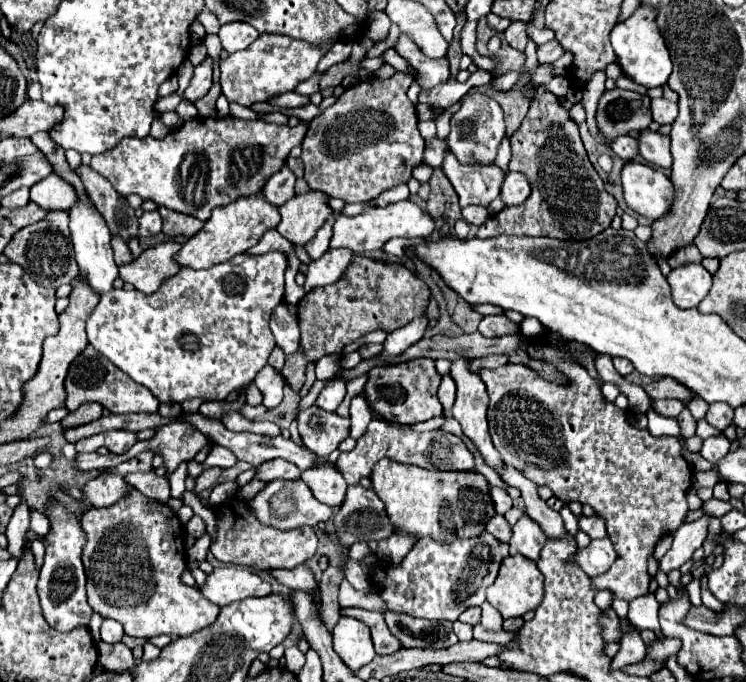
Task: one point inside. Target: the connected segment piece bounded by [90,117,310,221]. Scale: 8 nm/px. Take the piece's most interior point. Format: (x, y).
(205, 163)

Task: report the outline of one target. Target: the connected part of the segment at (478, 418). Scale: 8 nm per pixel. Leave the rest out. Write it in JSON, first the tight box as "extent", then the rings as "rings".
{"extent":[450,357,502,469],"rings":[[[458,357],[456,361],[452,361],[452,369],[450,369],[450,375],[452,379],[456,381],[456,387],[458,387],[458,395],[456,395],[456,403],[452,407],[452,415],[454,419],[460,421],[462,425],[462,431],[464,435],[468,435],[478,451],[482,453],[482,457],[486,459],[486,463],[492,467],[492,469],[498,469],[502,465],[500,461],[500,455],[496,453],[492,441],[490,441],[490,435],[488,435],[488,421],[486,421],[486,409],[488,409],[488,391],[484,389],[484,381],[480,381],[480,375],[470,371],[470,363],[472,359],[468,357]]]}

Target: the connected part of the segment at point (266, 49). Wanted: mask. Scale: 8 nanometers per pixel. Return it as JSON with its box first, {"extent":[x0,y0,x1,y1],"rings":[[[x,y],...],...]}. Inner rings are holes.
{"extent":[220,33,332,107],"rings":[[[262,33],[248,49],[232,53],[220,63],[222,93],[228,97],[228,101],[236,101],[248,107],[254,101],[268,101],[274,95],[292,91],[300,81],[306,81],[316,73],[320,59],[330,51],[330,47],[332,43],[312,45],[308,41],[300,41],[288,35]]]}

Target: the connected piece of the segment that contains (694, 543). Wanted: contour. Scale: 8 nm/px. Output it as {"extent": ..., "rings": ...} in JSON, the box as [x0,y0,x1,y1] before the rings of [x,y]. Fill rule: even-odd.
{"extent":[660,515,710,573],"rings":[[[702,515],[700,519],[692,523],[684,523],[676,533],[674,533],[674,543],[668,549],[668,553],[660,559],[660,569],[664,573],[670,573],[672,569],[678,569],[684,565],[692,553],[704,543],[708,535],[708,525],[710,525],[710,515]]]}

